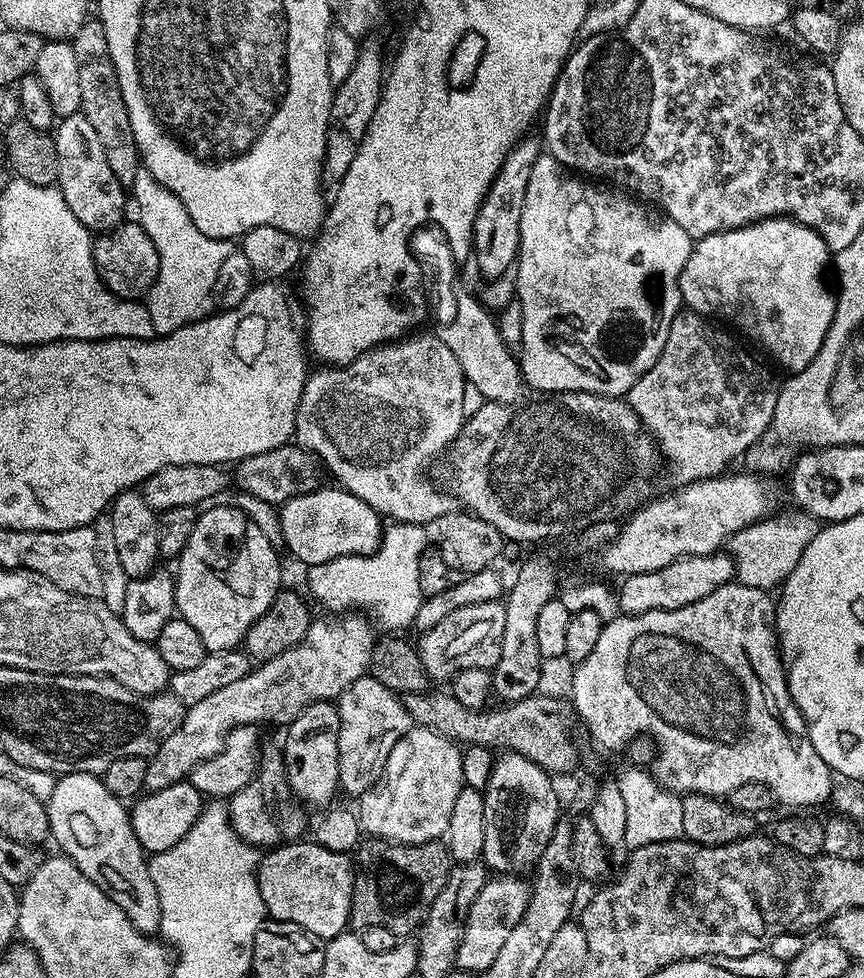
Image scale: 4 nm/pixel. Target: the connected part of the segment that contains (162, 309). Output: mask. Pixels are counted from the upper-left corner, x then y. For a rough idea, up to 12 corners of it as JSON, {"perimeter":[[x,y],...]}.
{"perimeter":[[149,172],[130,187],[135,219],[158,250],[146,297],[156,336],[213,311],[234,251],[194,226]]}

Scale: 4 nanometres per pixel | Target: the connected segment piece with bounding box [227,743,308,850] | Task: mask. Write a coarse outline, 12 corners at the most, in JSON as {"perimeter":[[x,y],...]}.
{"perimeter":[[265,743],[256,773],[227,801],[260,850],[299,841],[308,816],[284,753]]}

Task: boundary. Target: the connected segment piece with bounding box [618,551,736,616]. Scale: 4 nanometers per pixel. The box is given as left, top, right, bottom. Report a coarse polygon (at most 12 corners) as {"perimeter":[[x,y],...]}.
{"perimeter":[[723,551],[623,577],[629,616],[674,610],[733,583]]}

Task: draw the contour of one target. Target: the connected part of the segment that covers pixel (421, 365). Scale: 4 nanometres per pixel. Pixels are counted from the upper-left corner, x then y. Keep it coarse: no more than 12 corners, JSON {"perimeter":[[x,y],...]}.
{"perimeter":[[412,334],[304,383],[295,443],[398,524],[464,429],[462,366]]}

